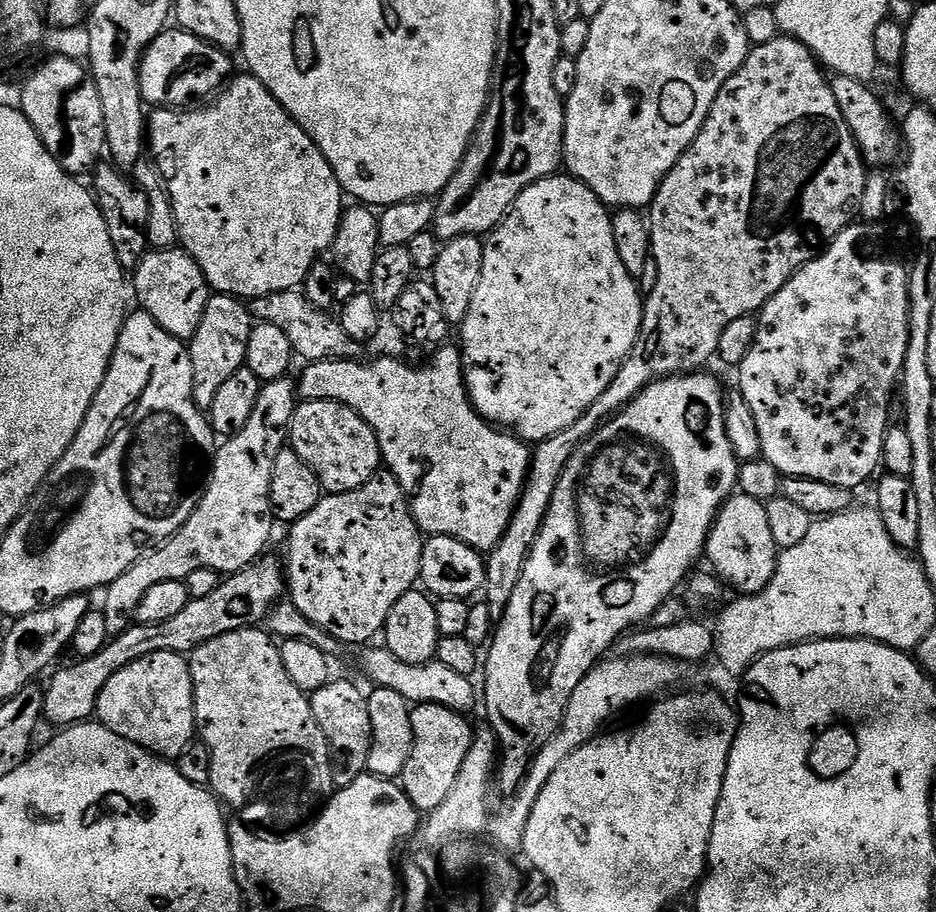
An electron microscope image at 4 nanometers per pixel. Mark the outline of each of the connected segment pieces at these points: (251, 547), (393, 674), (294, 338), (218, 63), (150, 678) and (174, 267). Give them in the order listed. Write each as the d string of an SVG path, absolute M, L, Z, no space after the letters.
M295 379L269 380L261 387L254 414L238 434L227 437L212 458L212 471L204 488L204 497L186 518L186 522L155 550L141 555L103 593L102 611L109 637L131 628L142 598L158 582L184 580L194 570L214 570L221 574L241 572L265 555L264 547L272 536L270 474L274 458L290 436L292 413L298 407L298 384Z
M383 646L377 648L369 647L364 657L361 658L360 664L364 667L364 672L373 681L375 687L385 688L386 690L395 690L397 694L402 694L413 705L434 703L438 706L452 708L453 711L461 714L467 713L467 708L472 703L477 703L478 692L472 689L473 681L469 677L456 673L439 662L431 664L411 664L402 662L402 658L394 658L390 650Z
M303 291L279 292L258 296L251 301L250 311L257 321L278 326L290 338L290 346L301 361L314 360L360 360L365 345L359 344L346 330L342 330L339 319L331 311L314 306L305 298Z
M169 27L154 38L151 48L140 61L140 89L145 105L180 110L215 97L233 79L232 59L218 46L183 28Z
M155 652L146 658L138 658L138 662L130 662L130 666L118 670L118 674L114 674L114 678L110 678L106 686L102 686L94 716L99 723L114 730L118 738L126 738L158 757L180 756L185 746L193 743L197 735L192 669L189 661L179 652Z
M183 247L158 248L149 250L136 267L130 280L134 289L134 300L141 309L162 326L174 338L188 342L198 330L198 322L202 322L202 314L206 314L206 306L210 289L208 279L202 274L198 262Z

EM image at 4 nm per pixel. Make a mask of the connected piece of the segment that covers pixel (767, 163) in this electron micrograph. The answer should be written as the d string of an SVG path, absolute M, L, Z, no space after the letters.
M783 34L776 36L774 42L755 45L749 51L739 70L724 83L722 90L718 90L718 98L714 98L714 114L706 118L706 122L700 127L700 132L694 138L694 142L685 150L682 158L678 158L678 162L672 167L670 174L666 174L666 178L660 184L660 189L656 191L656 197L651 202L650 227L652 230L652 254L650 258L658 266L658 282L654 282L654 286L647 289L644 296L642 326L627 360L622 362L622 366L618 370L614 382L610 382L610 386L596 399L594 406L590 406L582 414L582 418L578 418L578 422L574 422L574 426L566 426L566 430L558 430L558 434L539 441L531 449L532 463L528 466L528 477L524 483L520 501L516 503L516 509L510 518L508 529L502 534L498 546L487 553L486 563L484 565L482 600L483 603L487 604L493 621L499 622L502 619L506 606L510 602L510 597L514 595L514 589L518 587L518 578L522 578L522 570L526 566L526 558L538 538L540 527L544 521L544 516L548 513L548 507L552 501L552 495L556 489L558 478L562 474L566 462L570 462L574 450L578 450L578 446L583 440L595 434L596 429L604 421L612 419L642 389L650 386L655 380L662 380L665 376L678 376L703 369L707 365L704 363L716 356L718 338L722 338L722 330L726 330L726 326L730 326L730 322L734 322L734 318L742 318L743 316L751 316L759 313L764 304L770 302L770 298L774 298L774 294L778 294L778 290L782 290L782 286L786 286L786 282L790 282L790 278L799 268L809 264L812 257L820 255L835 240L838 234L846 231L849 227L847 224L852 220L852 215L854 217L857 215L862 194L866 190L868 183L870 183L870 176L868 176L867 171L869 172L869 169L864 163L863 156L860 155L860 147L856 144L856 140L852 136L850 126L846 122L846 118L842 118L842 110L838 110L838 102L834 102L834 94L832 93L832 85L829 77L822 71L821 65L818 63L816 57L813 56L810 49L801 40L795 40L793 36L785 36Z

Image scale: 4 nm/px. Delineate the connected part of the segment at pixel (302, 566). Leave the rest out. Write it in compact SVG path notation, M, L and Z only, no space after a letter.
M377 474L373 476L370 482L366 482L358 490L325 495L318 502L318 506L314 506L314 510L310 510L310 514L306 514L306 518L297 520L295 524L287 529L287 532L287 595L291 599L292 605L302 614L306 614L306 618L310 618L310 622L314 622L319 628L326 630L326 634L330 634L335 640L339 640L341 645L348 646L348 644L364 643L364 645L367 645L369 642L372 642L367 642L367 640L372 640L375 636L377 639L383 633L384 623L390 614L390 610L394 610L394 602L398 602L398 598L402 598L402 594L413 591L420 580L420 563L424 553L424 540L422 539L420 527L418 527L416 520L412 516L412 507L408 504L408 497L404 495L404 492L400 489L400 483L391 474Z

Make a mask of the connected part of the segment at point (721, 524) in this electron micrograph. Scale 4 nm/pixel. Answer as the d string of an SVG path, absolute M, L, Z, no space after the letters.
M743 494L729 496L720 507L720 513L716 515L712 531L708 534L706 560L712 563L711 571L727 587L729 584L733 588L733 593L755 596L767 586L770 578L774 578L778 549L764 505L765 501Z

